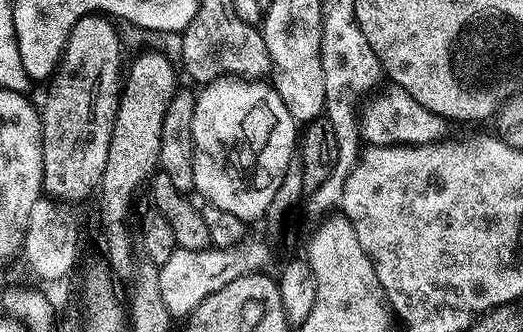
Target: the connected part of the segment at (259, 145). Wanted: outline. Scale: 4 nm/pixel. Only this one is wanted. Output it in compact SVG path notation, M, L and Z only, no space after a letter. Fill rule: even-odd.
M262 81L257 84L255 91L242 91L239 95L198 95L194 101L194 112L192 113L192 141L194 142L194 163L195 163L195 185L194 191L202 194L203 200L220 205L220 209L225 209L228 213L233 213L247 223L252 223L254 219L261 220L272 203L272 198L280 189L280 183L284 179L284 172L288 167L288 162L292 160L296 153L298 143L298 124L284 109L284 101L274 92L273 86L269 82Z

